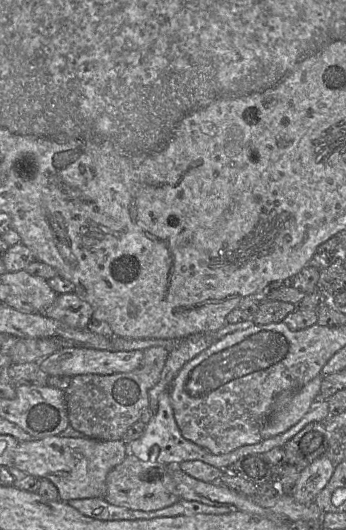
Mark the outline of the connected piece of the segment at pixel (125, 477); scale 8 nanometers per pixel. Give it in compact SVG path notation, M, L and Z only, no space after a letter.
M131 453L108 473L104 499L112 505L140 511L160 510L180 500L167 465L143 461Z

